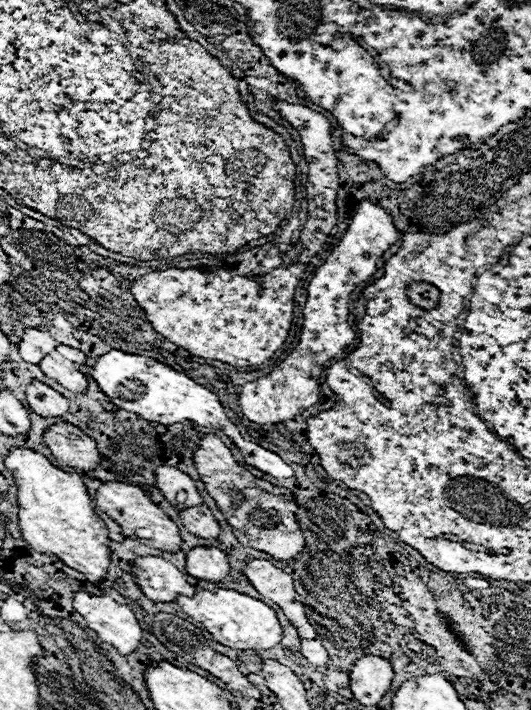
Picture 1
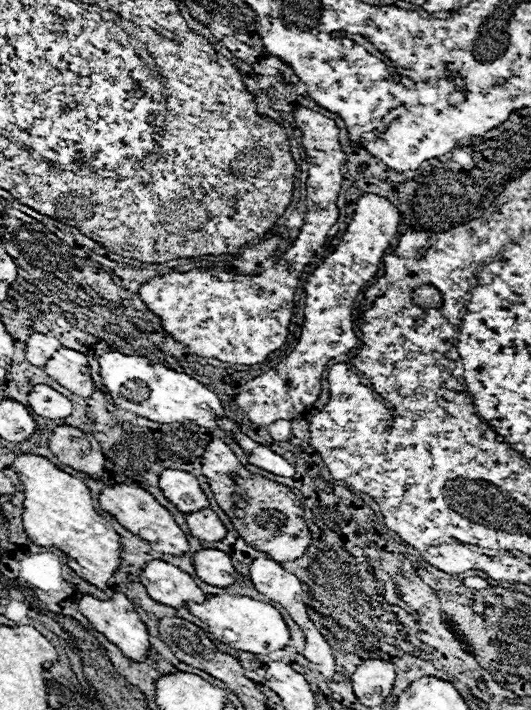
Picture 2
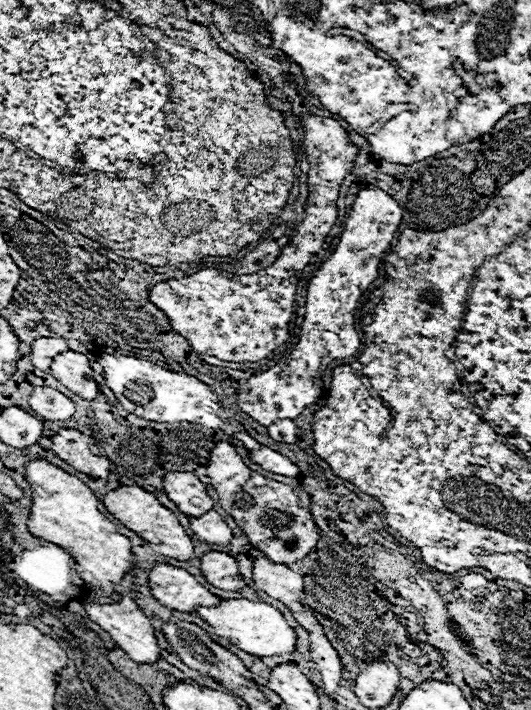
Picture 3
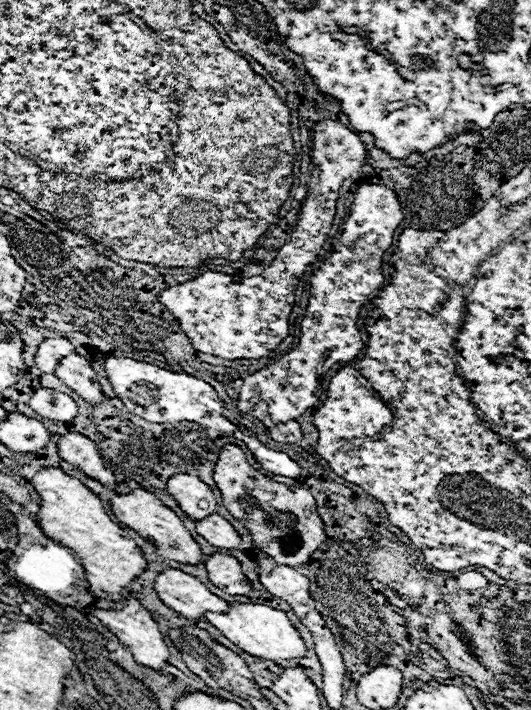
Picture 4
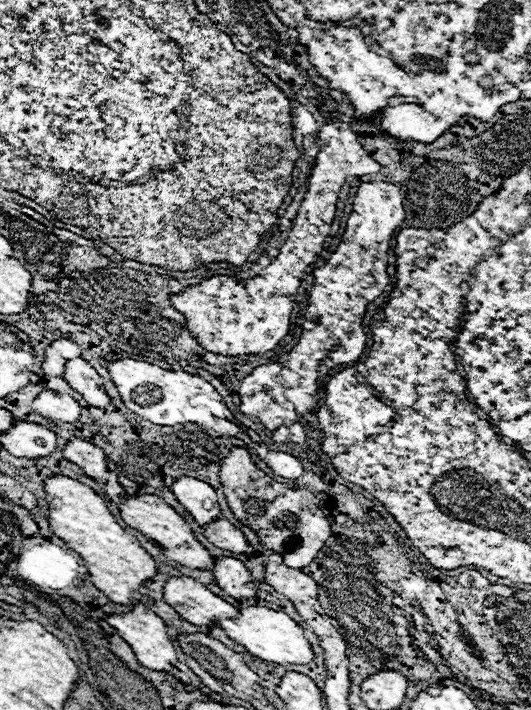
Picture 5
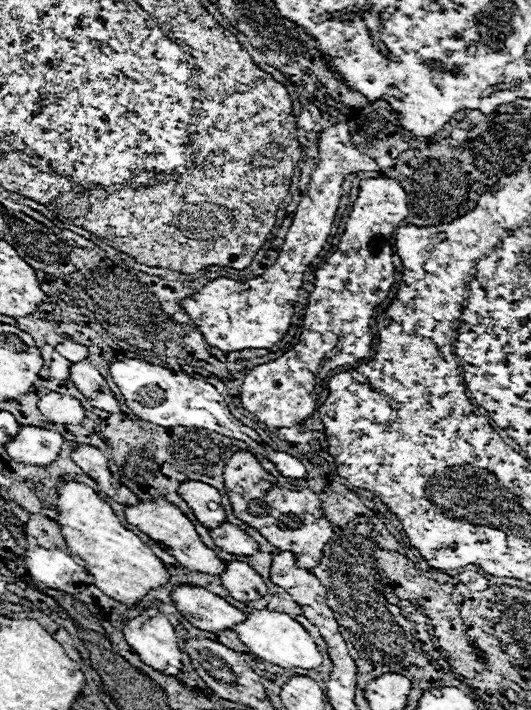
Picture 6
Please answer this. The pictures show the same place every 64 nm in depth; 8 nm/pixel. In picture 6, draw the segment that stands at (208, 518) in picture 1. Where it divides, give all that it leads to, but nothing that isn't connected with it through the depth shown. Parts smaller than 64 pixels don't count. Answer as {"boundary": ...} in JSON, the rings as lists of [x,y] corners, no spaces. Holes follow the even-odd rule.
{"boundary":[[[224,522],[220,528],[210,530],[210,536],[222,550],[226,550],[230,554],[252,556],[258,552],[258,542],[252,536],[248,536],[242,528],[234,526],[230,522]]]}

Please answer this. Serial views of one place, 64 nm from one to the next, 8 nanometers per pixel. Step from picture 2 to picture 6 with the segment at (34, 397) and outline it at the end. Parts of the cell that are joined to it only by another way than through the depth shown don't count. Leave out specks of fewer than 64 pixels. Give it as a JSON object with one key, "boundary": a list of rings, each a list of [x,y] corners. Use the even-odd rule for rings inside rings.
{"boundary":[[[50,392],[44,398],[40,398],[38,410],[48,422],[54,424],[80,424],[86,418],[80,400],[76,400],[70,394]]]}

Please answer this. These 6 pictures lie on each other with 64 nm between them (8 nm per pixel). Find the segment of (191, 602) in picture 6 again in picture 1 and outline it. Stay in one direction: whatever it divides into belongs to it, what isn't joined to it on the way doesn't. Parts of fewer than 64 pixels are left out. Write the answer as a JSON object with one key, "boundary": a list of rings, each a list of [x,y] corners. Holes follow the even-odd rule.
{"boundary":[[[160,556],[136,558],[132,574],[136,578],[136,584],[142,588],[142,592],[154,602],[176,602],[176,596],[194,596],[196,594],[196,588],[186,580],[186,574],[182,570],[178,570],[172,562],[168,562]]]}

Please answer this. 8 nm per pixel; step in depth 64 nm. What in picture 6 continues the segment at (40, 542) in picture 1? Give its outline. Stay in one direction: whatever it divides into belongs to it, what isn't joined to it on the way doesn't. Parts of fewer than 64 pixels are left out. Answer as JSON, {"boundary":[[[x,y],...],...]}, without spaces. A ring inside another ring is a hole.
{"boundary":[[[78,482],[64,484],[60,488],[58,514],[58,524],[68,548],[86,562],[88,572],[94,576],[94,584],[110,598],[134,608],[150,590],[168,584],[170,574],[162,560],[134,532],[120,524],[110,504],[106,504],[90,486]]]}

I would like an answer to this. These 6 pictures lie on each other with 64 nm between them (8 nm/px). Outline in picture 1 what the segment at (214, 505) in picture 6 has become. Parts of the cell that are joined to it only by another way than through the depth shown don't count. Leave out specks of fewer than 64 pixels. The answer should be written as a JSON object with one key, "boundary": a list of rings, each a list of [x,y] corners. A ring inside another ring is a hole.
{"boundary":[[[160,466],[156,470],[156,482],[154,486],[164,494],[164,498],[178,510],[184,510],[184,508],[192,508],[192,506],[200,506],[204,504],[198,488],[196,488],[196,482],[180,472],[178,468],[172,468],[172,466]]]}

